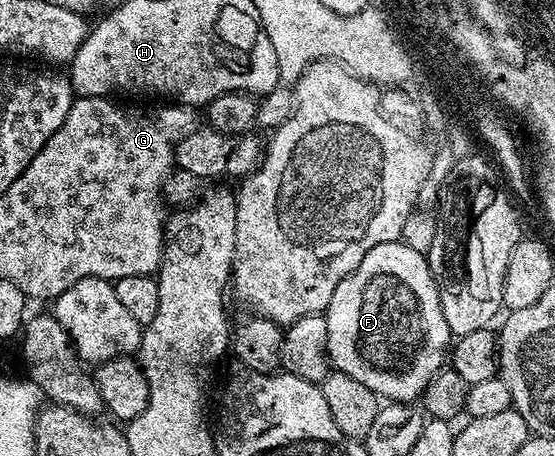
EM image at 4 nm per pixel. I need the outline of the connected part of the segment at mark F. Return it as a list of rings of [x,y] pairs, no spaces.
[[[401,240],[388,244],[376,244],[360,260],[360,264],[332,292],[332,300],[325,308],[328,324],[328,352],[333,369],[344,372],[360,384],[372,388],[379,399],[394,404],[410,404],[421,399],[428,384],[443,369],[448,351],[452,346],[452,335],[444,312],[440,308],[438,285],[430,271],[427,255],[414,251]]]

